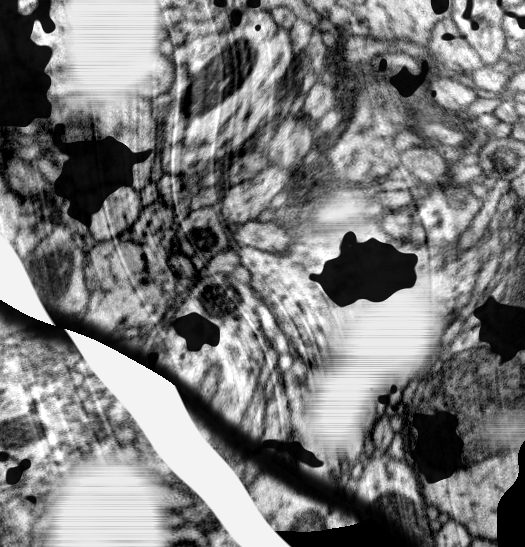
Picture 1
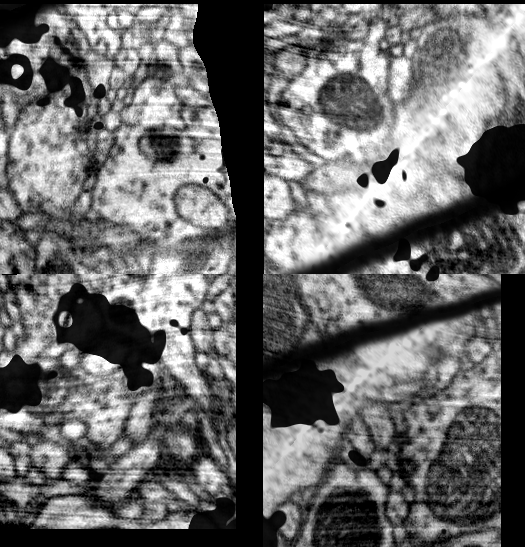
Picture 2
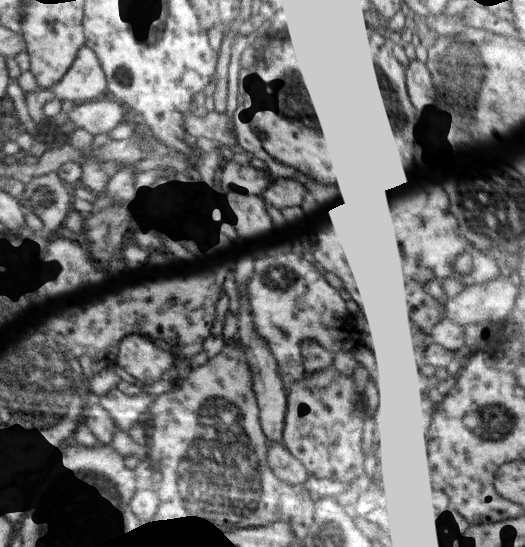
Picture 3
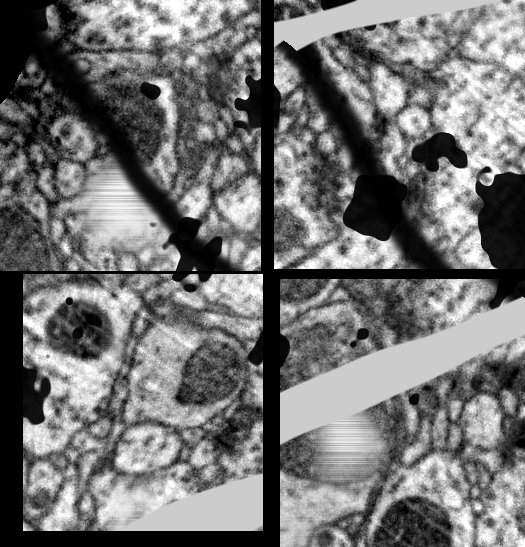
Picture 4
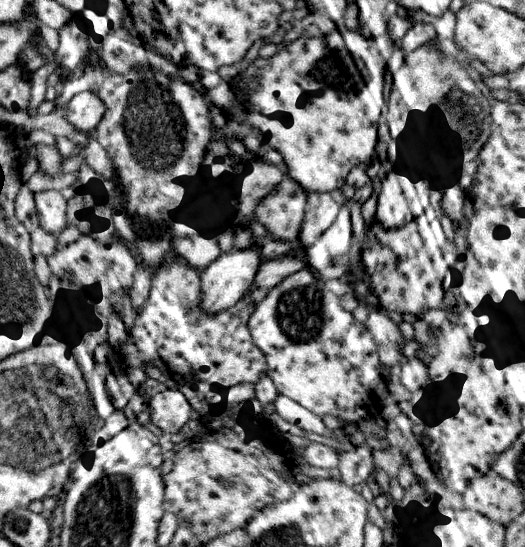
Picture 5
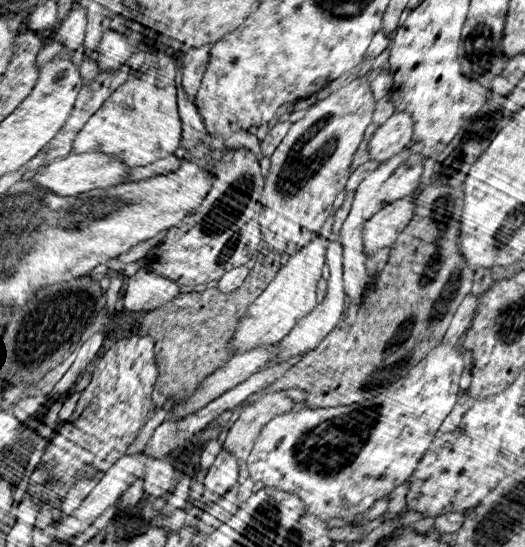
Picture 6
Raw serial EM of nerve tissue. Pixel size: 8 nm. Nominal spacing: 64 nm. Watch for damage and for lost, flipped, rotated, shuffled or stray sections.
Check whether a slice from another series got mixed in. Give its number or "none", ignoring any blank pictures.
6

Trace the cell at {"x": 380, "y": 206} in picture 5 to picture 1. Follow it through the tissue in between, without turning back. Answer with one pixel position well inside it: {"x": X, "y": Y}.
{"x": 112, "y": 211}

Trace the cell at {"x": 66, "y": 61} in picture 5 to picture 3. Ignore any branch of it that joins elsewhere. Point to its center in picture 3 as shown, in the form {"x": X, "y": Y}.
{"x": 52, "y": 21}

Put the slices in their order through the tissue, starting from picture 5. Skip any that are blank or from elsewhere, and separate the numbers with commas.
5, 4, 1, 3, 2

